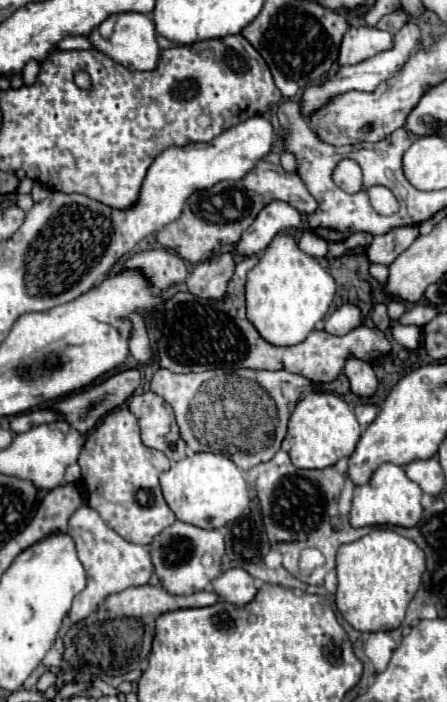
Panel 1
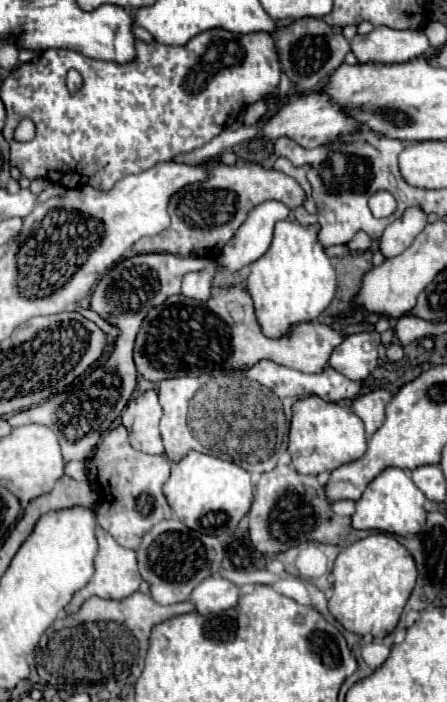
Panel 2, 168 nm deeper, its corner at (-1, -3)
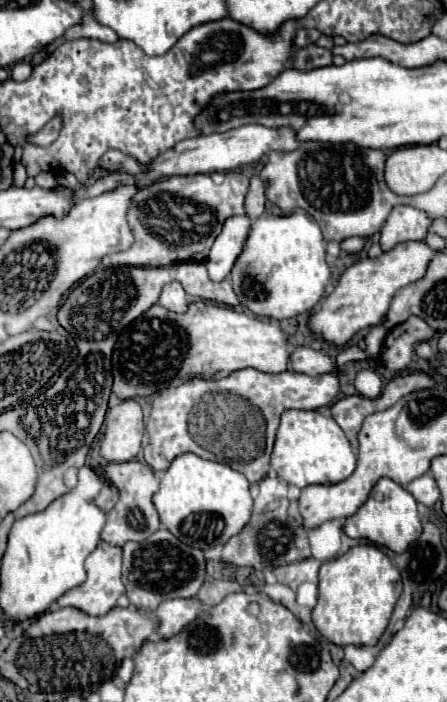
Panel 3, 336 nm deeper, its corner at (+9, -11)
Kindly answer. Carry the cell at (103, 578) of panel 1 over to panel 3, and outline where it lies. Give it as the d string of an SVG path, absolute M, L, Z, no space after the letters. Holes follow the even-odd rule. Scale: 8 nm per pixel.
M101 541L97 545L97 549L87 557L85 569L87 569L87 581L83 585L67 591L57 603L61 607L67 607L67 605L77 607L89 615L105 615L117 605L117 599L125 593L125 587L121 583L121 549Z

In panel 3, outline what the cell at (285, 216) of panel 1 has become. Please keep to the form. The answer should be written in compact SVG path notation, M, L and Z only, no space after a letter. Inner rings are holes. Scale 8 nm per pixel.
M249 215L229 217L223 223L223 231L215 239L211 253L205 261L205 267L213 281L221 281L231 273L237 255L241 255L241 247L245 247L245 239L249 237L251 223L253 219L249 219Z

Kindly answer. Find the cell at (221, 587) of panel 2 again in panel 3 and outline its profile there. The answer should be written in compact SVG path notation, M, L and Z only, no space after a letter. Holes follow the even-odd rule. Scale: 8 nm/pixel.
M195 597L189 599L171 599L161 603L157 609L157 619L161 621L157 635L159 637L171 637L177 635L185 625L189 625L197 615L201 615L203 603Z

